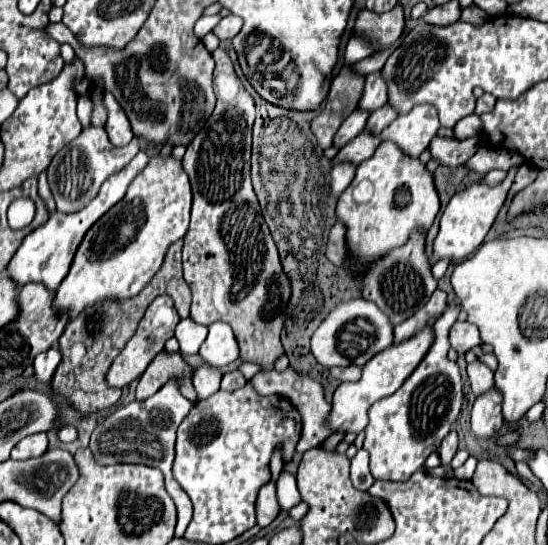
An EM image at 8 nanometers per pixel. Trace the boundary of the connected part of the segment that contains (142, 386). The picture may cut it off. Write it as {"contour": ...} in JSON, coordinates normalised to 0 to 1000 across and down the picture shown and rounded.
{"contour":[[[297,642],[272,672],[268,679],[257,686],[250,716],[246,716],[246,734],[265,734],[272,727],[279,727],[286,716],[294,716],[308,697],[323,694],[330,723],[341,730],[356,730],[356,716],[349,705],[352,690],[352,675],[338,664],[330,646],[305,646]]]}

